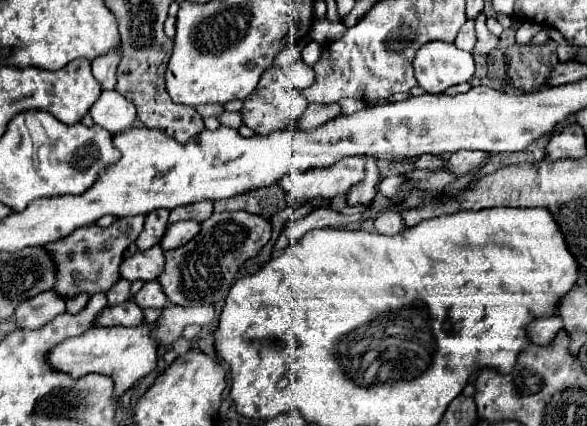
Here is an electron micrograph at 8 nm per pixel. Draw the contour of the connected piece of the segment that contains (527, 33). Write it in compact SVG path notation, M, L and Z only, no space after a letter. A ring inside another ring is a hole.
M526 21L520 29L516 31L516 43L530 43L532 37L542 29L542 25L538 23Z

